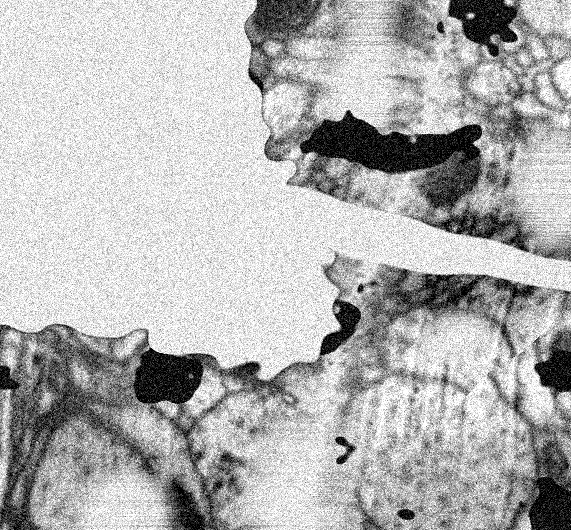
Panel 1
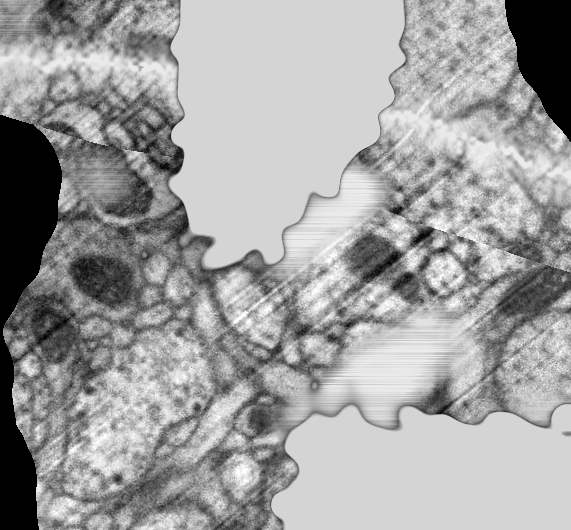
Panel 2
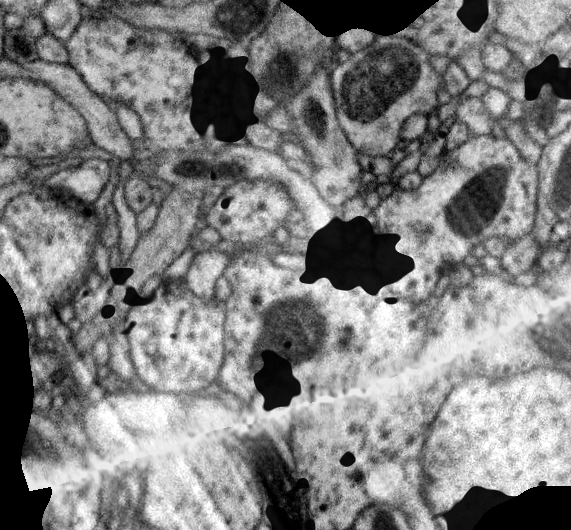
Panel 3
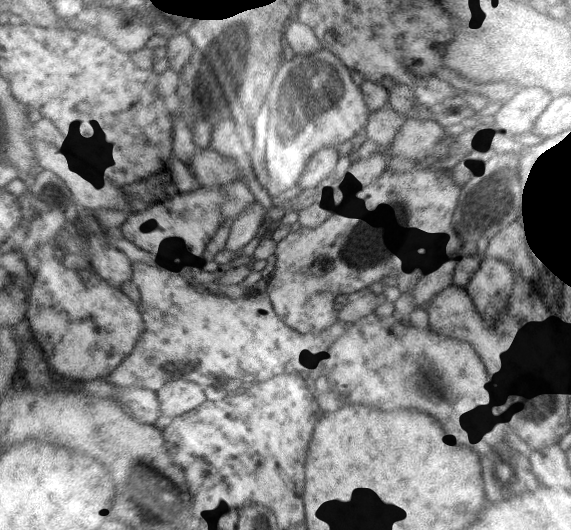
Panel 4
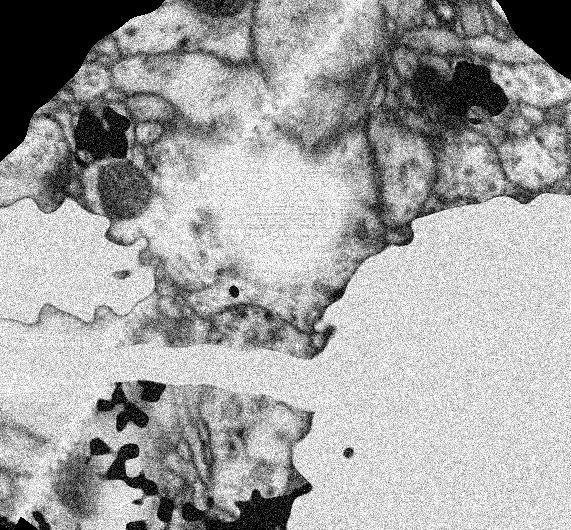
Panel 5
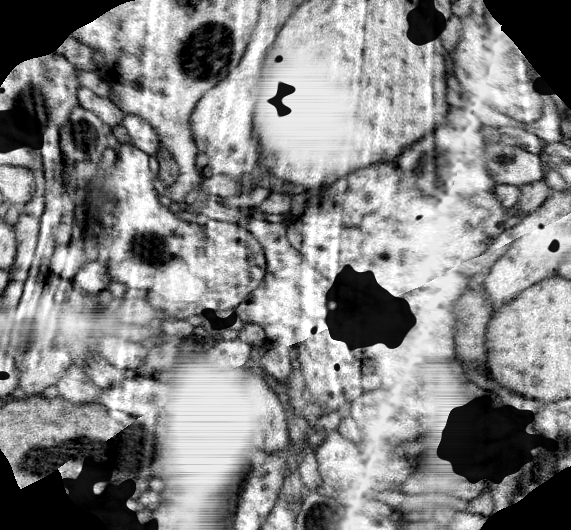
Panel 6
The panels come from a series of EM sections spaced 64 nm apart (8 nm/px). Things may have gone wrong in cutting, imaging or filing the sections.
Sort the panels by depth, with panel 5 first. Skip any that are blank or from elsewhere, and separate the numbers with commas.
5, 6, 1, 4, 2, 3

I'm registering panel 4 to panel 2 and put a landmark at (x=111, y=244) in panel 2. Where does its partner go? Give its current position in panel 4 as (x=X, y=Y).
(x=253, y=77)

